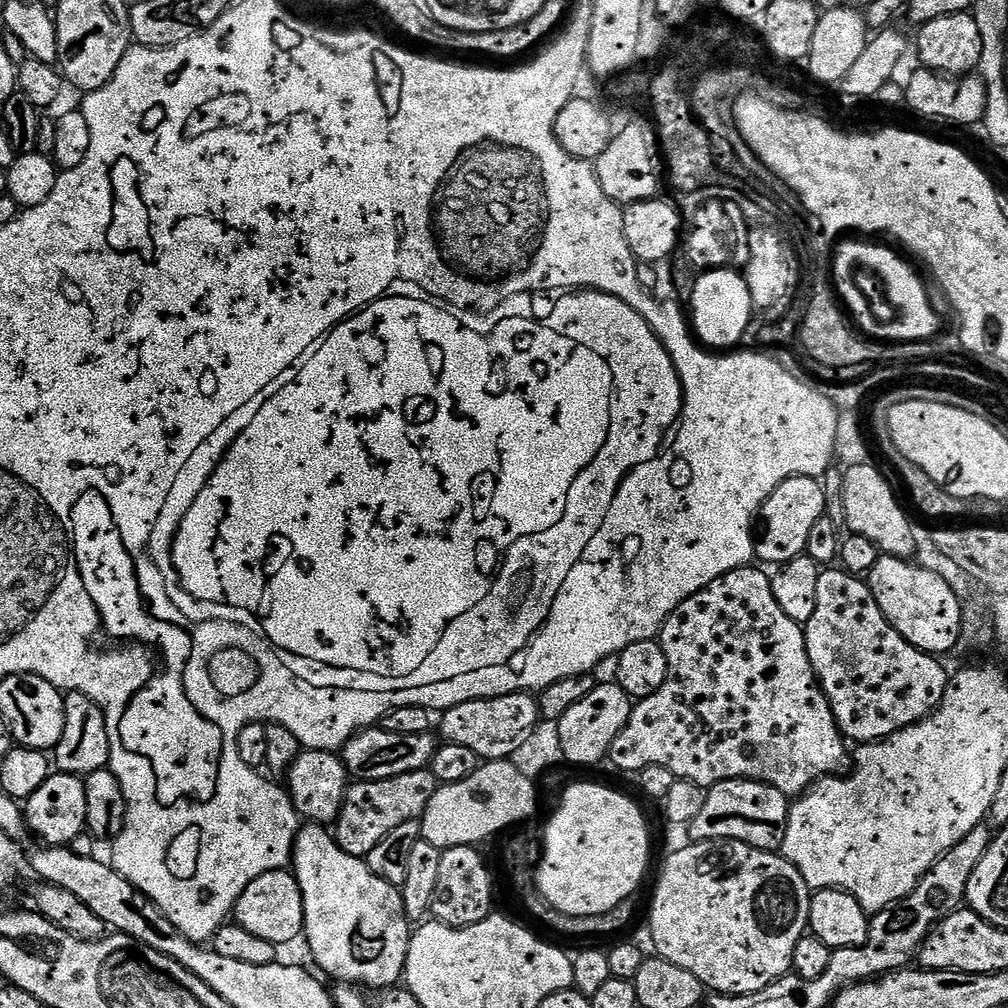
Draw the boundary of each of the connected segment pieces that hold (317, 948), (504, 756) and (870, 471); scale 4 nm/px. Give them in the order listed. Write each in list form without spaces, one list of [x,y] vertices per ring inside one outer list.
[[[311,822],[301,825],[298,835],[295,838],[295,846],[292,850],[292,873],[299,883],[299,889],[302,890],[304,902],[304,938],[308,940],[308,946],[313,958],[317,964],[330,976],[340,980],[339,983],[350,986],[363,986],[370,990],[386,990],[397,985],[403,977],[406,954],[409,950],[409,938],[412,933],[412,924],[405,914],[404,895],[401,889],[392,883],[386,882],[385,879],[378,878],[370,870],[367,861],[363,857],[346,854],[340,844],[336,842],[335,835],[321,824]]]
[[[515,692],[505,696],[495,696],[485,700],[462,702],[453,708],[443,709],[438,720],[438,732],[449,744],[466,746],[474,750],[481,761],[507,760],[520,746],[534,734],[541,722],[540,701],[532,692]]]
[[[869,462],[862,465],[850,465],[843,469],[844,489],[842,502],[845,503],[847,531],[854,536],[861,536],[879,548],[886,556],[915,557],[915,542],[912,536],[913,522],[908,521],[900,500],[888,480]]]

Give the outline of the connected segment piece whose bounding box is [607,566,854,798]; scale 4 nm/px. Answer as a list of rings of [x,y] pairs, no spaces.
[[[745,566],[738,570],[730,570],[730,574],[722,574],[722,578],[714,578],[714,582],[710,582],[710,586],[706,586],[702,590],[698,590],[698,594],[686,598],[686,602],[682,602],[682,606],[678,606],[678,610],[674,610],[674,614],[670,614],[670,618],[666,618],[658,639],[666,654],[668,677],[662,690],[650,694],[633,707],[622,734],[618,734],[618,738],[614,738],[614,746],[607,754],[607,759],[612,760],[614,767],[621,768],[624,772],[638,774],[643,768],[666,766],[666,770],[673,772],[679,779],[689,780],[706,789],[727,780],[757,780],[782,790],[782,794],[789,798],[799,798],[817,780],[822,780],[826,776],[839,776],[847,773],[853,767],[853,757],[851,755],[844,756],[846,741],[840,735],[840,727],[836,724],[834,714],[830,710],[830,702],[823,690],[820,689],[816,671],[812,669],[812,663],[808,657],[808,647],[804,641],[803,627],[795,624],[790,618],[786,618],[782,606],[778,606],[778,602],[774,602],[772,577],[763,567]]]

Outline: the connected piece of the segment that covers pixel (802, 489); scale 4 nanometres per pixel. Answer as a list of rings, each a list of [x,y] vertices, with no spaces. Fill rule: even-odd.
[[[815,476],[786,478],[760,507],[758,520],[764,523],[764,533],[759,533],[754,544],[754,556],[761,565],[779,566],[806,553],[806,541],[814,522],[825,516],[826,494],[824,485]],[[761,560],[761,561],[760,561]]]

